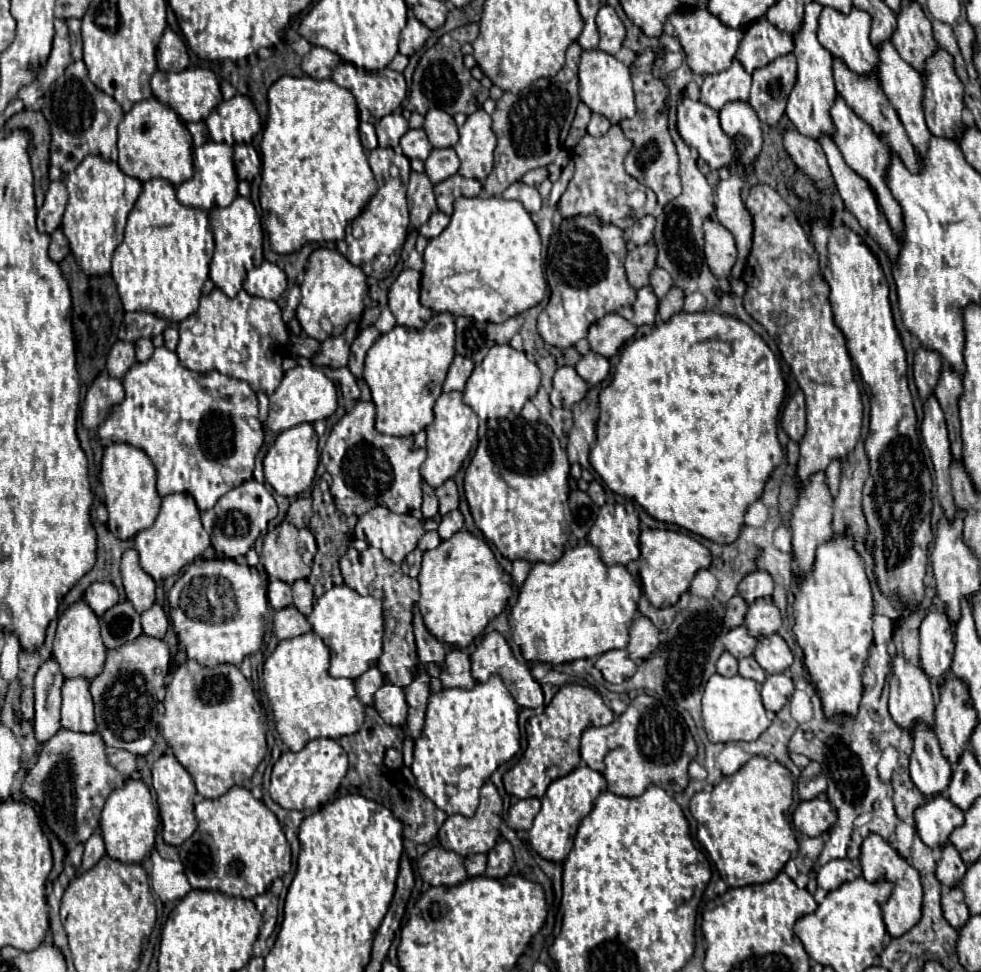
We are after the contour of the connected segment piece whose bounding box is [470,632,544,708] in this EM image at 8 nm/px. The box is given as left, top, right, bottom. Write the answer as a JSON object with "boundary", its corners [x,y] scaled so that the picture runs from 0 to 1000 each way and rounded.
{"boundary":[[[499,650],[491,656],[491,660],[485,665],[485,669],[481,671],[479,675],[481,679],[481,695],[487,700],[487,702],[495,702],[499,693],[510,693],[514,698],[514,704],[518,706],[518,710],[522,710],[522,716],[526,718],[526,722],[532,726],[532,728],[548,728],[555,724],[555,714],[552,714],[552,708],[550,704],[542,698],[540,693],[540,687],[536,683],[530,683],[516,656],[510,652],[510,650]]]}

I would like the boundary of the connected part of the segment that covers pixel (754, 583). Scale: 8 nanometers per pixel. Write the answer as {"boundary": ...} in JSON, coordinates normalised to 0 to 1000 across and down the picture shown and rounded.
{"boundary":[[[769,586],[769,588],[760,591],[756,595],[756,599],[752,601],[752,611],[762,621],[767,621],[773,615],[783,615],[787,611],[787,607],[789,607],[789,599],[787,599],[785,591],[779,586]]]}

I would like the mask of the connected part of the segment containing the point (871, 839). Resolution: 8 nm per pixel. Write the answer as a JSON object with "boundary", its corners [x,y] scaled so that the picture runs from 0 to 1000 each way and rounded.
{"boundary":[[[885,858],[883,864],[879,866],[879,879],[877,879],[877,891],[879,899],[885,907],[891,905],[905,905],[909,909],[909,920],[901,928],[899,938],[901,938],[901,949],[903,957],[907,963],[915,965],[917,961],[924,961],[936,947],[938,947],[938,936],[940,936],[940,909],[938,909],[938,897],[924,885],[919,883],[899,860],[895,858]]]}

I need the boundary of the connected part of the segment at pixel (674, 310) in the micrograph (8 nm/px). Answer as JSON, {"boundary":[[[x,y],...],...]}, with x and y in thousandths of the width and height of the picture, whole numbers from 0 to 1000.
{"boundary":[[[685,294],[683,300],[679,302],[677,309],[673,309],[673,315],[671,315],[671,323],[675,325],[675,329],[681,329],[683,325],[691,323],[697,315],[697,300],[691,296],[691,294]]]}

